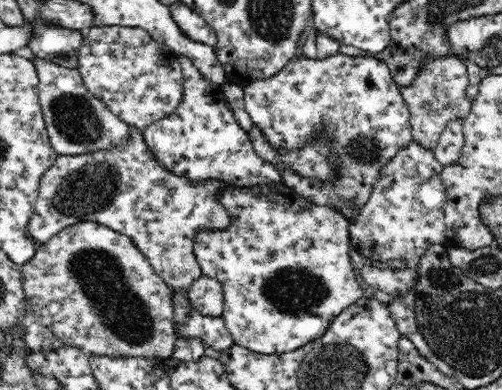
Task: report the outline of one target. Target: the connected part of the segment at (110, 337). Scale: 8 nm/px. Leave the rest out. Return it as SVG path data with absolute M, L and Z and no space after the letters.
M94 221L85 223L76 223L73 226L63 228L58 231L45 244L40 244L37 255L26 264L21 265L25 272L25 295L32 306L32 314L36 321L50 330L62 340L62 344L69 347L79 348L85 355L106 355L114 358L126 356L126 358L144 358L144 359L170 359L175 347L175 340L178 336L175 334L174 304L172 304L172 290L164 283L163 279L153 270L149 261L142 255L136 245L126 235L116 232L103 224Z

